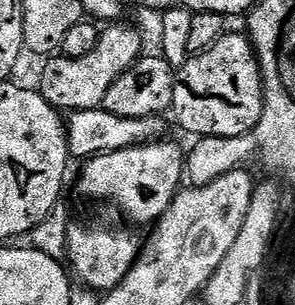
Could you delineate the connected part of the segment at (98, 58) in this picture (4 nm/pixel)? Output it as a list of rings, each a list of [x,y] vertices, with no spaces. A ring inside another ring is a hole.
[[[124,21],[105,26],[98,37],[98,45],[94,45],[94,50],[86,53],[86,57],[52,57],[47,60],[39,89],[40,96],[61,113],[103,107],[110,85],[114,85],[114,81],[118,81],[126,69],[134,66],[141,55],[140,35],[134,28],[127,27]]]

